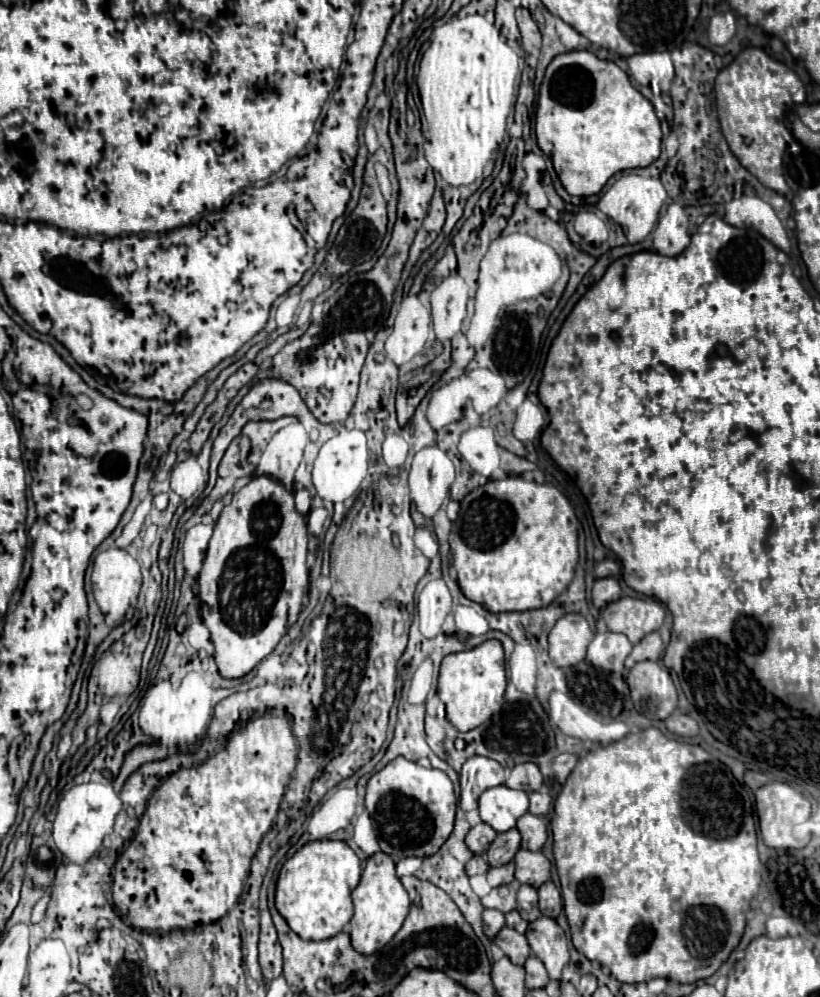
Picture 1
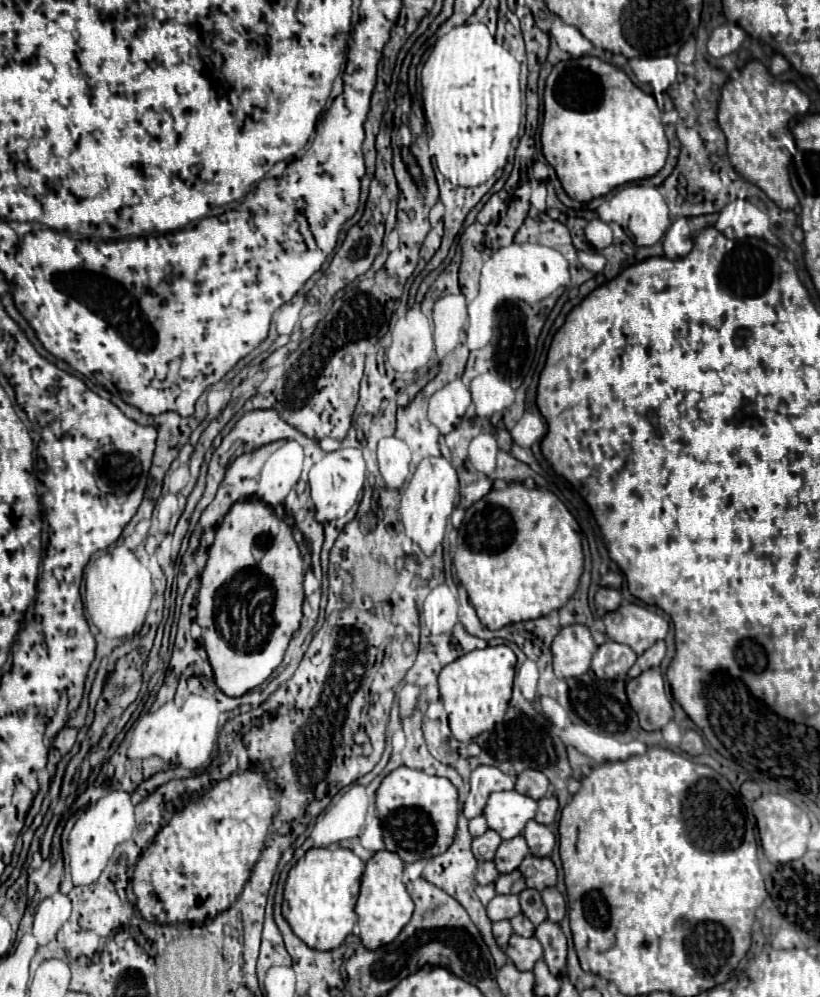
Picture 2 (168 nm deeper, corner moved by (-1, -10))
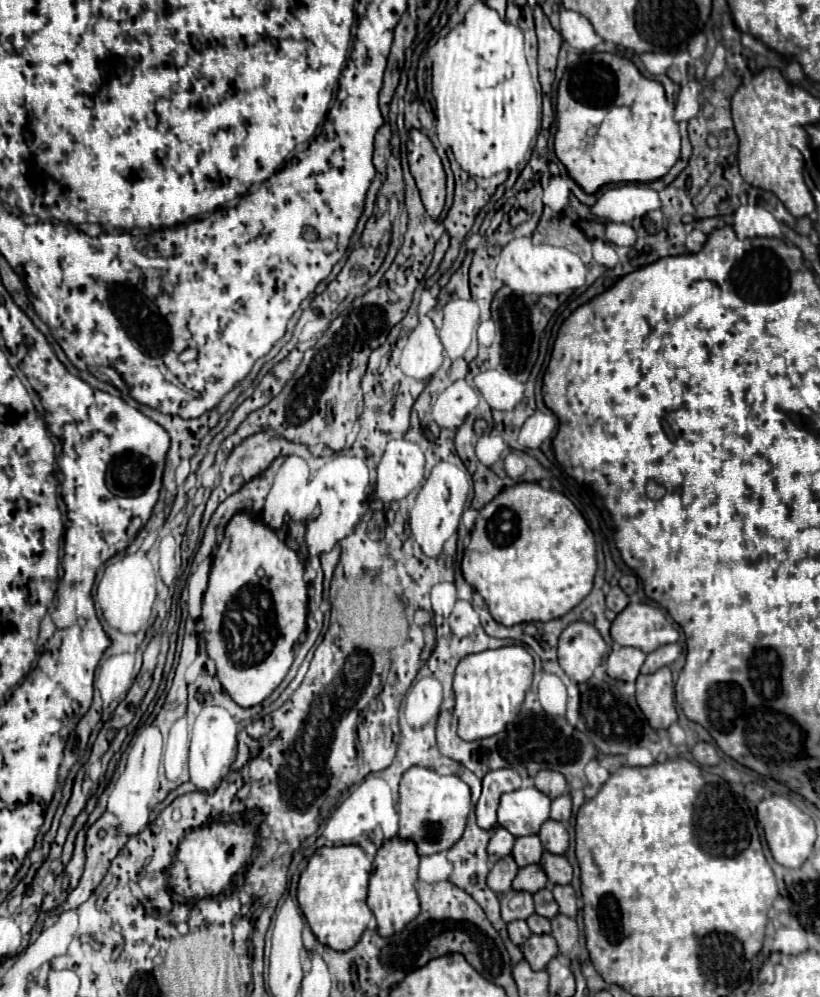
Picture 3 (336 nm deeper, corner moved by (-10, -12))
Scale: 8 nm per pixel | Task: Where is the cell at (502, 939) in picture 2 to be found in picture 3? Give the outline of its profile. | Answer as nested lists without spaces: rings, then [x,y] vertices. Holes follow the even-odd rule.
[[[512,921],[512,923],[508,923],[508,933],[510,933],[512,943],[516,943],[516,945],[522,945],[532,935],[532,931],[526,925],[526,921]]]

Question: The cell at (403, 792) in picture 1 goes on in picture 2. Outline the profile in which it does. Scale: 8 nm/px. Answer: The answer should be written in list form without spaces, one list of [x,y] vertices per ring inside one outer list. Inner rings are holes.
[[[397,767],[377,789],[375,805],[383,827],[385,849],[397,853],[403,863],[431,859],[445,853],[457,831],[457,789],[445,777],[431,777],[423,771]]]

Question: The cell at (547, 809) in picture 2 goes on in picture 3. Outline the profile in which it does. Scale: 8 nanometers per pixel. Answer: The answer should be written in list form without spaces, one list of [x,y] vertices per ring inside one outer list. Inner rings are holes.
[[[564,793],[564,795],[560,795],[560,797],[556,797],[556,799],[552,801],[552,813],[550,813],[550,817],[552,817],[554,821],[568,823],[570,815],[572,815],[572,799],[570,799],[568,793]]]

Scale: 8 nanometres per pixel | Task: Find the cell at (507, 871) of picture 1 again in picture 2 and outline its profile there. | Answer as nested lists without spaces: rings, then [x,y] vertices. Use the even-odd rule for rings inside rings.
[[[517,869],[511,871],[511,873],[499,875],[497,881],[495,881],[495,891],[501,893],[501,895],[509,895],[509,893],[517,895],[517,893],[521,893],[525,887],[527,887],[527,885],[525,885],[525,881],[523,881],[523,875],[521,875]]]

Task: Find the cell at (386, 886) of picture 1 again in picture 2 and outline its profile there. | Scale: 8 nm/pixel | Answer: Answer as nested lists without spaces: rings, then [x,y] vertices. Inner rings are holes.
[[[377,851],[367,861],[367,869],[363,873],[361,893],[357,899],[355,913],[359,917],[357,925],[361,929],[361,935],[359,935],[361,943],[369,951],[375,951],[381,945],[391,943],[401,933],[401,929],[409,923],[409,919],[413,915],[413,901],[401,881],[401,875],[403,875],[403,861],[399,859],[397,853]]]

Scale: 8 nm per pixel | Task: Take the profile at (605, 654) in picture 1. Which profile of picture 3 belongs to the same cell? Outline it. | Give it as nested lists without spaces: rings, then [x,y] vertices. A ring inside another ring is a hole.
[[[614,647],[612,653],[608,655],[608,675],[612,679],[620,679],[620,681],[634,681],[640,673],[640,667],[644,663],[646,655],[636,649],[636,647]]]

